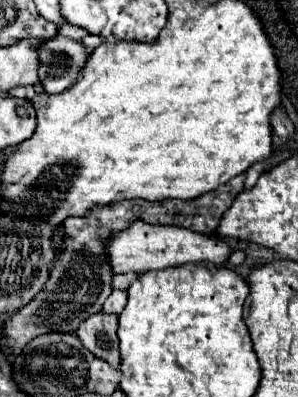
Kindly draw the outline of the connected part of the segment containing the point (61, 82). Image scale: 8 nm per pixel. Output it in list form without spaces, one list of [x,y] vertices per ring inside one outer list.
[[[52,36],[36,48],[40,84],[48,94],[58,94],[70,88],[88,60],[86,46],[68,36]]]

